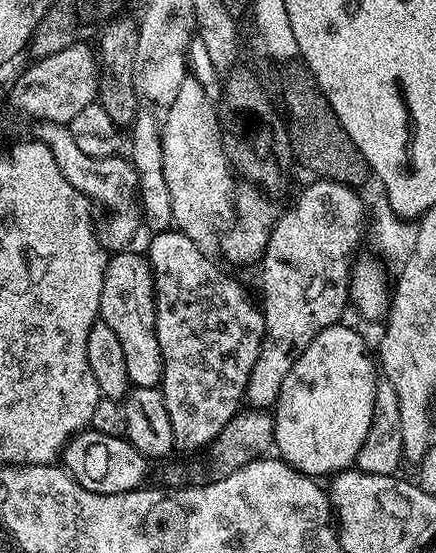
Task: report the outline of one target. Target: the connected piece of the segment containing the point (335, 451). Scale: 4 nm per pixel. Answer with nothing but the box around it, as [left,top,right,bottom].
[273,326,377,477]

